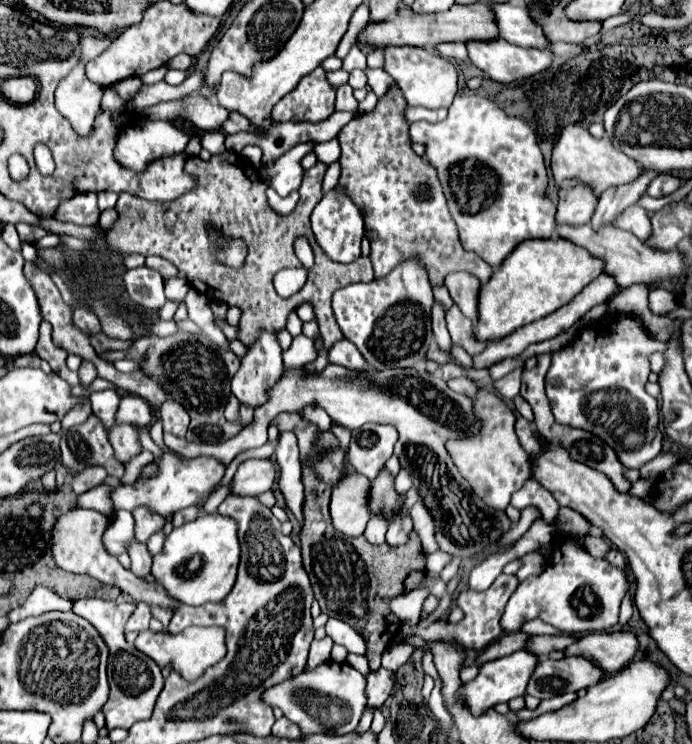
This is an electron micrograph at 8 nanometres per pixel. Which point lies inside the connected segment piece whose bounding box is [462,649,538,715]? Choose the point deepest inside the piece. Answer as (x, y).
(500, 680)

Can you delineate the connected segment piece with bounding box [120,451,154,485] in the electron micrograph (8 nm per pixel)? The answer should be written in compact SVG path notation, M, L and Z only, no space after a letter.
M142 451L142 453L138 453L136 457L132 457L130 461L126 461L126 463L124 463L126 473L124 473L124 477L120 479L120 483L122 483L122 485L132 485L132 483L138 479L140 471L142 471L152 459L154 459L154 455L152 455L150 451Z

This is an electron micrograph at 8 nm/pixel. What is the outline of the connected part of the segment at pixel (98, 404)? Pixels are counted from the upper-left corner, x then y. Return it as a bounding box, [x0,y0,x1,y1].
[90,389,120,429]

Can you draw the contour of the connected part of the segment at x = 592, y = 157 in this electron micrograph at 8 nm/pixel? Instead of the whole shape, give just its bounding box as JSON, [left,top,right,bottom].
[550,125,640,193]

